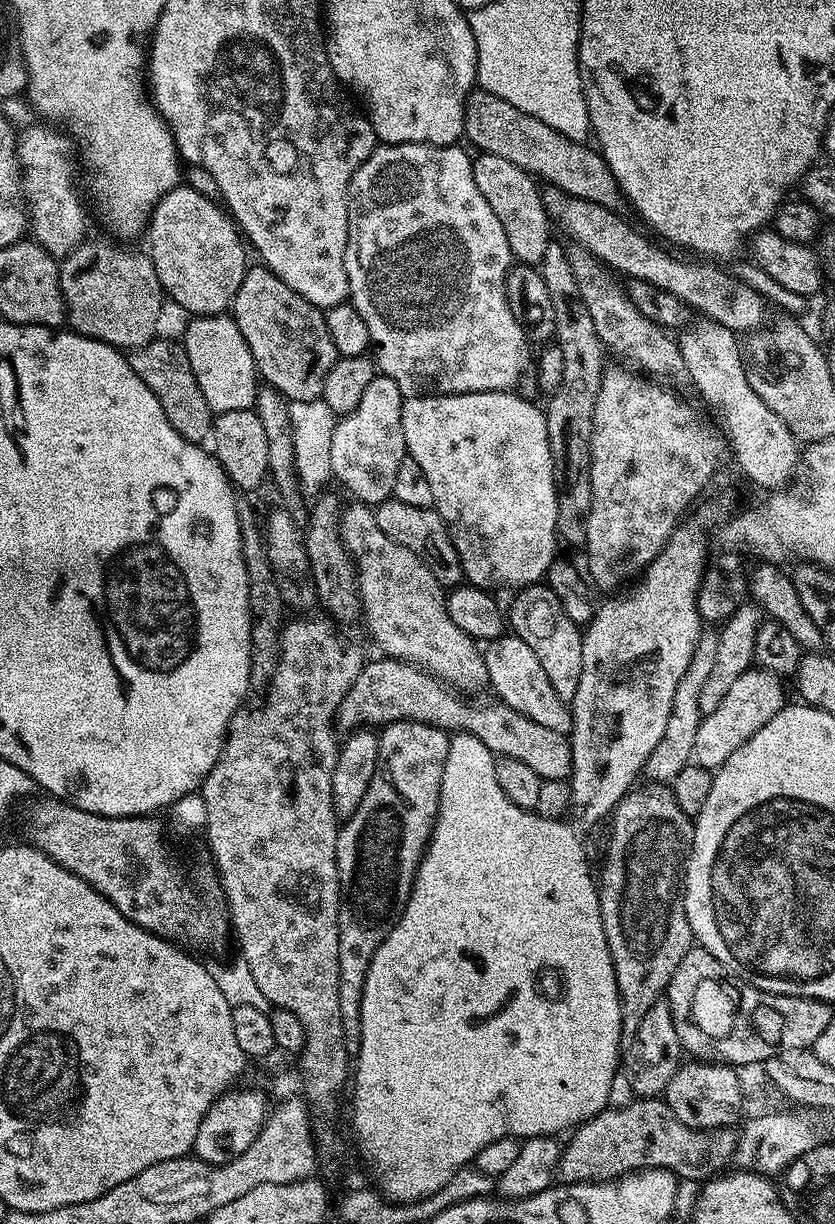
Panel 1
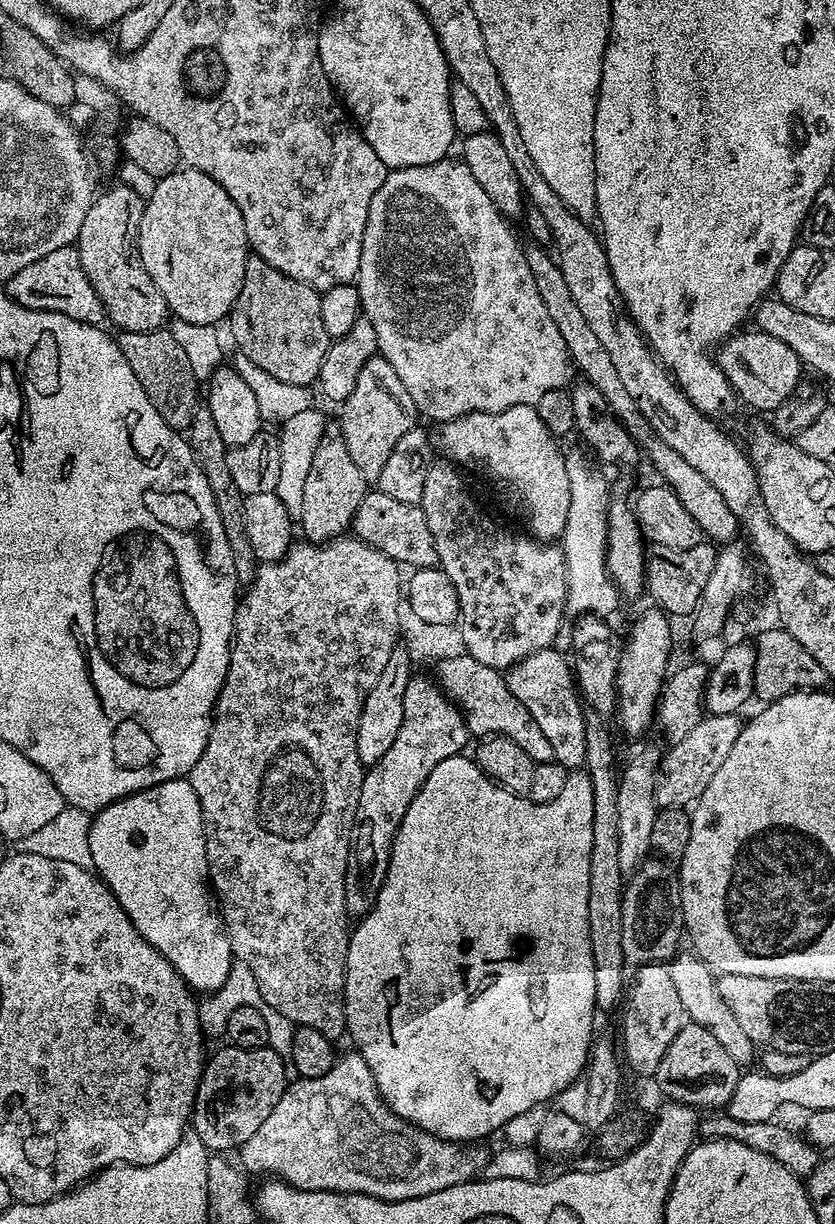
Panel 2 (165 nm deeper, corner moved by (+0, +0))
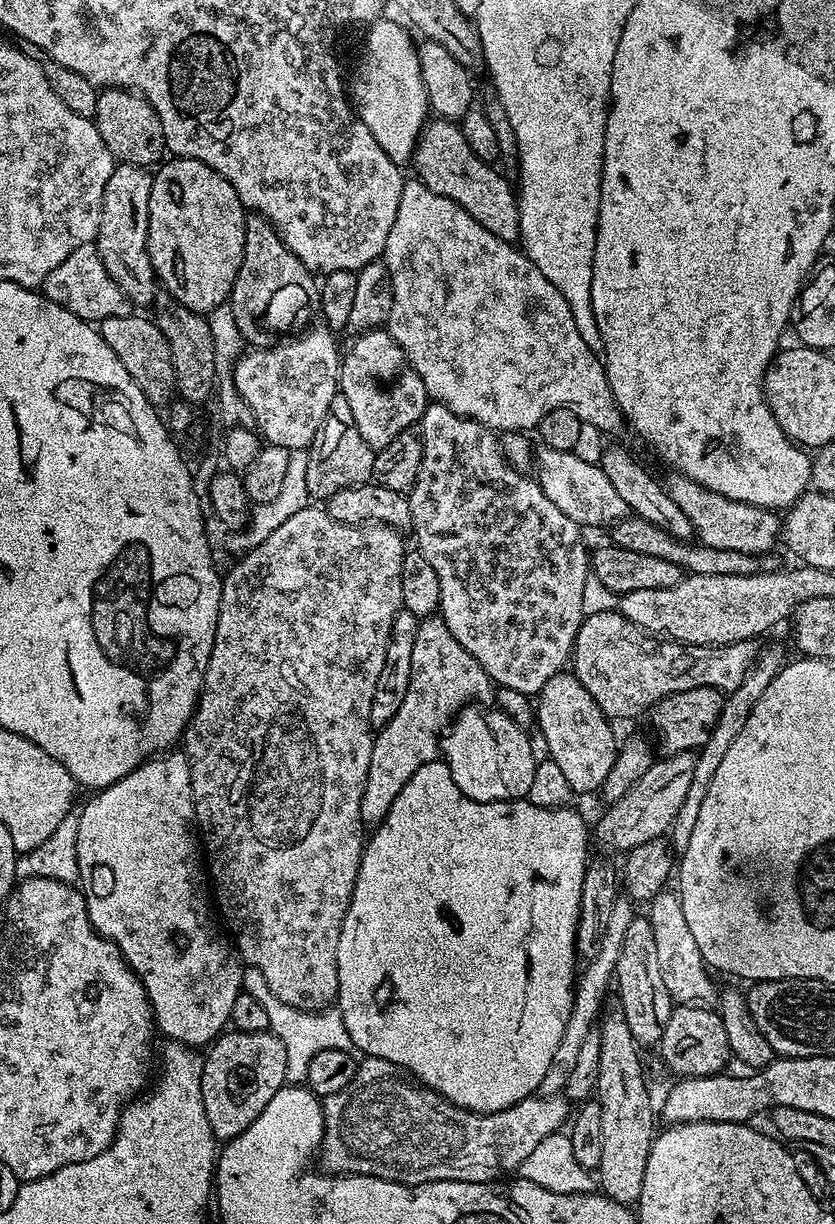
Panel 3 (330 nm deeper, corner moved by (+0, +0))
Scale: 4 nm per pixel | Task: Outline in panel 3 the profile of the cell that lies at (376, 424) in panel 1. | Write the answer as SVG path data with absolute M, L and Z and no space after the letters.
M373 330L370 332L359 333L356 340L349 346L348 352L343 353L340 361L340 383L338 385L339 395L350 402L350 414L354 414L354 426L358 426L358 434L372 447L373 450L379 450L390 446L402 430L418 425L422 434L422 466L418 466L418 478L414 482L411 492L407 493L410 502L410 514L412 515L411 535L416 535L415 547L424 555L426 562L434 566L434 574L438 574L438 590L440 591L440 607L438 615L444 619L450 634L462 642L465 650L470 650L470 654L486 670L486 674L492 680L493 685L518 690L528 697L535 697L542 686L554 678L569 663L572 655L572 647L576 641L576 635L580 629L580 623L584 621L585 615L582 608L582 594L585 593L586 580L590 575L590 552L586 547L584 549L584 540L580 525L574 523L546 494L540 485L536 483L531 475L525 474L521 469L512 467L508 459L504 456L504 449L497 433L493 429L485 428L477 420L471 420L465 416L454 414L446 406L430 403L426 386L422 386L422 378L412 369L412 364L408 361L408 355L394 342L394 338L387 330Z

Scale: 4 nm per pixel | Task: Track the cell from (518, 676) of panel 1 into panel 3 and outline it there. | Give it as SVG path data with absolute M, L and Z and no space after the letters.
M561 670L542 686L534 704L534 724L540 727L540 736L548 747L547 755L558 762L573 793L595 793L606 782L606 774L610 774L610 766L616 761L618 739L608 725L609 717L571 671Z

